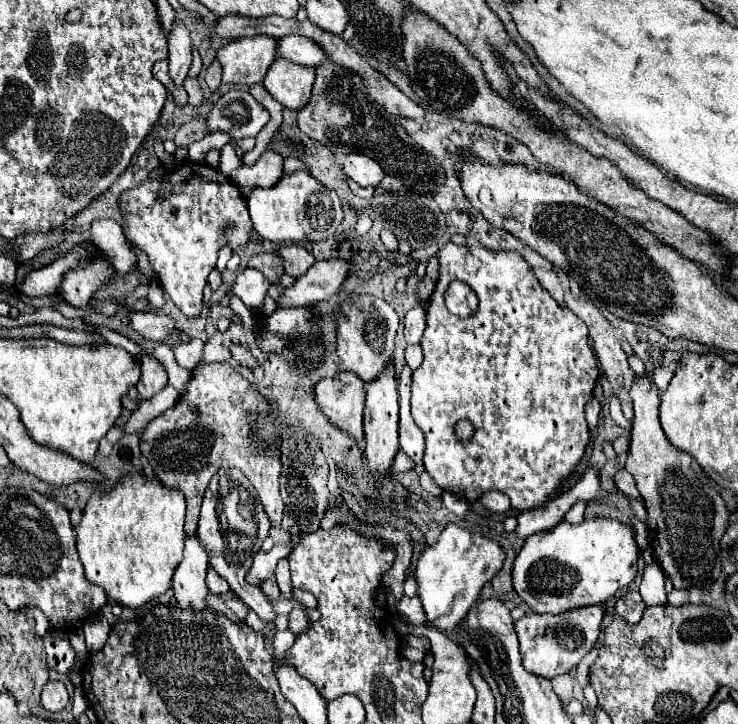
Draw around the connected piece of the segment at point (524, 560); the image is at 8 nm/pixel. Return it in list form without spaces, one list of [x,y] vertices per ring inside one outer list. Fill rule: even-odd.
[[[588,516],[580,524],[560,522],[550,530],[542,530],[540,534],[532,534],[526,538],[524,548],[518,552],[512,578],[514,590],[518,596],[538,614],[562,614],[572,608],[602,604],[612,598],[620,588],[626,588],[636,572],[638,572],[638,554],[640,548],[634,538],[634,530],[630,524],[622,524],[616,518],[608,516]]]

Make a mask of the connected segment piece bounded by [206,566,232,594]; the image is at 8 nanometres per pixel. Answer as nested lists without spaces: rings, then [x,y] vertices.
[[[212,566],[208,568],[206,584],[208,584],[208,588],[210,588],[212,592],[216,592],[216,594],[226,594],[226,592],[230,592],[230,590],[232,590],[232,588],[228,586],[228,582],[224,582],[224,578],[220,578],[220,576],[212,570]]]

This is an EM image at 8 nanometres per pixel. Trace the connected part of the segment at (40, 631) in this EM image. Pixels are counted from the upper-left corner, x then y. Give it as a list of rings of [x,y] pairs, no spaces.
[[[32,610],[32,618],[34,618],[34,630],[36,630],[36,634],[42,637],[49,630],[50,626],[46,616],[40,614],[40,610]]]

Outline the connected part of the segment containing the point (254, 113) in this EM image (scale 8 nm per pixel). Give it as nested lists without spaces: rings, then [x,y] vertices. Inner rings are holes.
[[[238,88],[238,90],[226,92],[216,102],[212,112],[208,114],[206,126],[208,126],[208,132],[222,130],[236,140],[246,136],[256,138],[262,126],[266,126],[268,118],[270,118],[268,110],[258,100],[254,100],[250,92]]]

